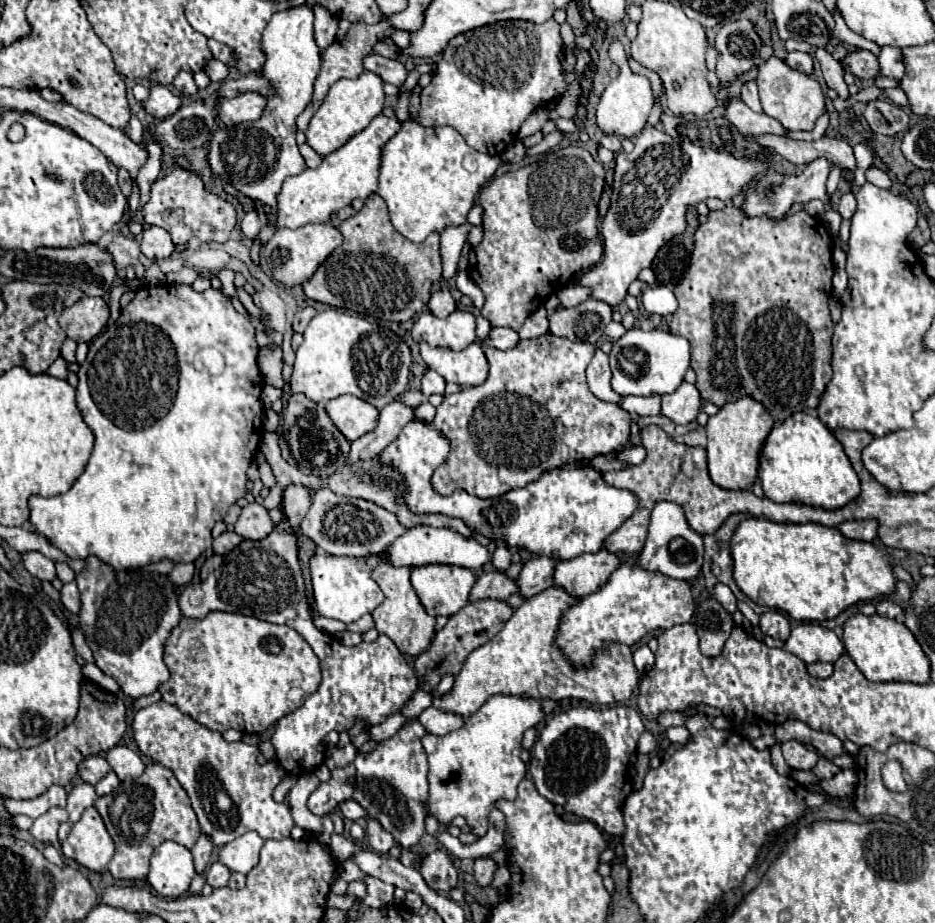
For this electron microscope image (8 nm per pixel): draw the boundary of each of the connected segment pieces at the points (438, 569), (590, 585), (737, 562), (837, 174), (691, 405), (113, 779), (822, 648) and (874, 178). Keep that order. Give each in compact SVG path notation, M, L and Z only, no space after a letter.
M425 565L411 571L411 585L425 611L433 617L451 617L465 607L473 583L475 575L465 567Z
M601 549L597 553L585 553L571 561L557 561L555 565L555 585L565 587L571 595L589 595L609 579L609 575L619 567L619 557Z
M749 517L739 523L731 537L733 579L737 587L757 605L787 613L795 621L825 621L835 619L849 605L867 601L873 597L889 597L895 591L895 575L891 571L889 557L875 549L873 543L851 541L843 537L835 527L819 523L773 523L763 517Z
M835 166L833 167L833 169L829 174L829 177L826 183L826 190L830 198L837 189L837 185L841 179L842 173L843 173L842 170L839 167Z
M683 381L677 387L677 391L663 395L661 413L679 425L687 425L695 421L699 409L701 409L701 395L697 387L687 381Z
M109 771L109 773L95 785L95 791L97 791L99 797L101 797L101 795L109 795L113 789L117 789L117 785L119 785L117 775L115 775L113 771Z
M801 623L791 629L791 637L785 641L785 651L797 655L805 663L833 663L845 653L845 647L831 629L817 623Z
M869 167L867 169L867 181L873 183L873 185L877 185L877 187L883 187L883 189L889 189L891 187L889 175L885 171L881 171L881 169L875 169L875 167Z

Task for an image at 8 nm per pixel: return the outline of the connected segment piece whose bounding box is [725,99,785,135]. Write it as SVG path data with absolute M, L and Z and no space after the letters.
M731 99L725 107L725 119L735 125L735 129L743 135L761 135L761 133L773 133L773 135L785 135L785 129L779 121L771 119L765 113L751 111L741 99Z

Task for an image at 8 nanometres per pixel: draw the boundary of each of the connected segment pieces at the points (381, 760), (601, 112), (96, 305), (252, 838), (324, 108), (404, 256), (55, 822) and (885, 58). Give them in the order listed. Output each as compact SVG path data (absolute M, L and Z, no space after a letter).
M415 719L413 723L403 725L397 735L387 741L377 743L371 753L357 753L357 757L339 769L331 769L331 779L323 781L309 797L307 805L315 815L327 815L343 801L353 799L365 809L367 819L377 819L385 831L389 831L401 847L413 847L425 835L425 795L427 787L427 759L421 739L425 737L425 727Z
M613 41L611 47L609 47L609 55L611 59L621 67L621 73L617 79L613 79L603 95L599 97L599 103L597 103L597 125L599 129L605 133L605 135L621 135L621 137L635 137L643 131L645 123L647 123L647 117L649 117L649 111L653 107L653 93L651 93L651 85L649 85L649 79L647 77L641 77L641 75L633 75L629 65L627 65L627 57L625 57L625 51L623 51L623 45L619 41Z
M81 297L75 305L65 307L59 317L61 329L77 343L89 343L107 323L109 307L101 297Z
M249 831L245 835L237 837L235 841L227 843L221 849L219 861L225 863L225 867L229 867L229 871L237 871L237 873L245 875L257 865L261 847L263 847L263 839L255 831Z
M371 71L361 73L357 79L339 79L329 87L325 101L321 103L319 111L313 115L309 129L307 129L307 145L321 157L337 151L345 145L353 135L361 133L373 117L377 117L383 109L383 79Z
M375 193L365 199L361 211L341 221L337 229L343 235L343 245L303 285L307 297L331 307L355 311L369 321L403 323L415 317L429 301L433 285L441 281L439 235L433 233L423 243L407 241L393 229L385 201Z
M49 809L45 815L41 815L33 821L33 827L29 829L29 833L37 843L57 847L59 845L57 829L63 821L67 821L67 811L65 809Z
M883 47L879 53L879 75L889 79L901 79L905 73L901 49L899 47Z

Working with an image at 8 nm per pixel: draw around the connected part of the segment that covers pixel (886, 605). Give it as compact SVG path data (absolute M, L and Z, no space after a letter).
M883 599L883 601L877 603L877 613L883 615L883 617L893 617L895 619L895 617L899 617L903 613L903 609L893 599Z

